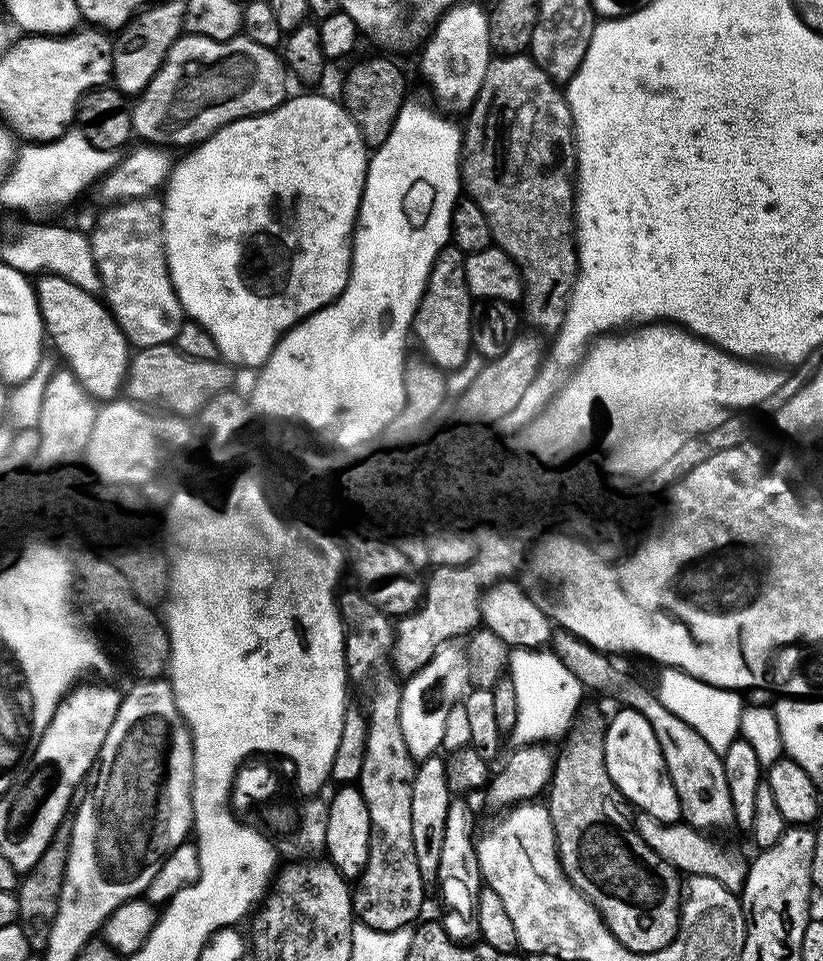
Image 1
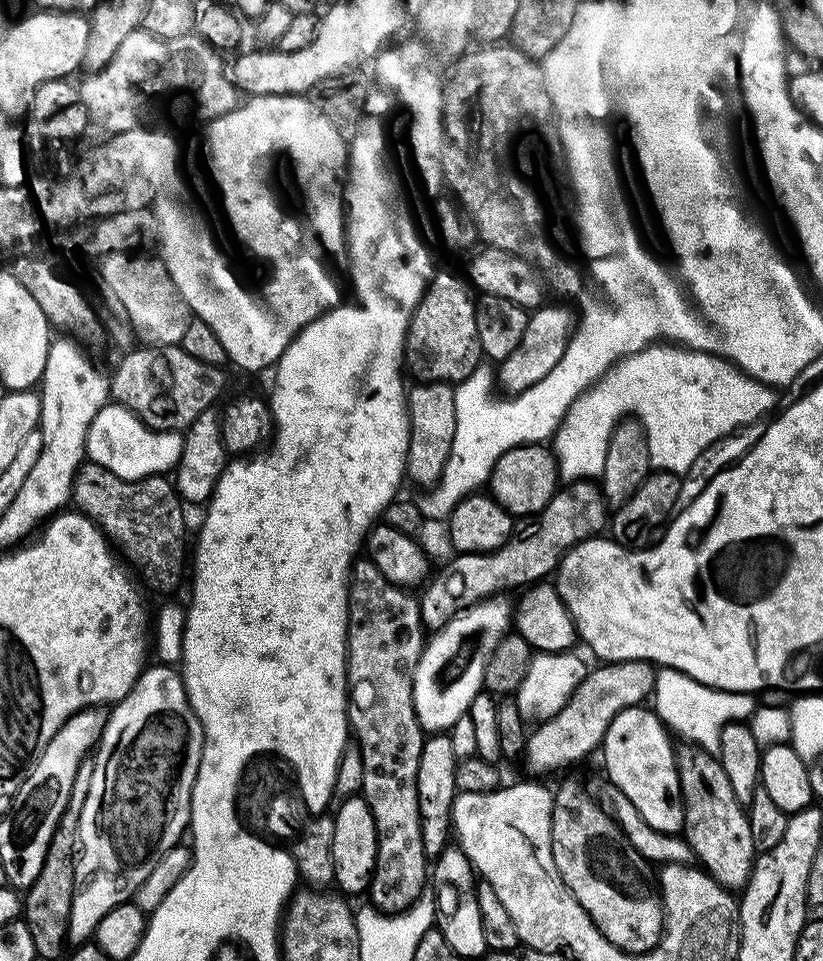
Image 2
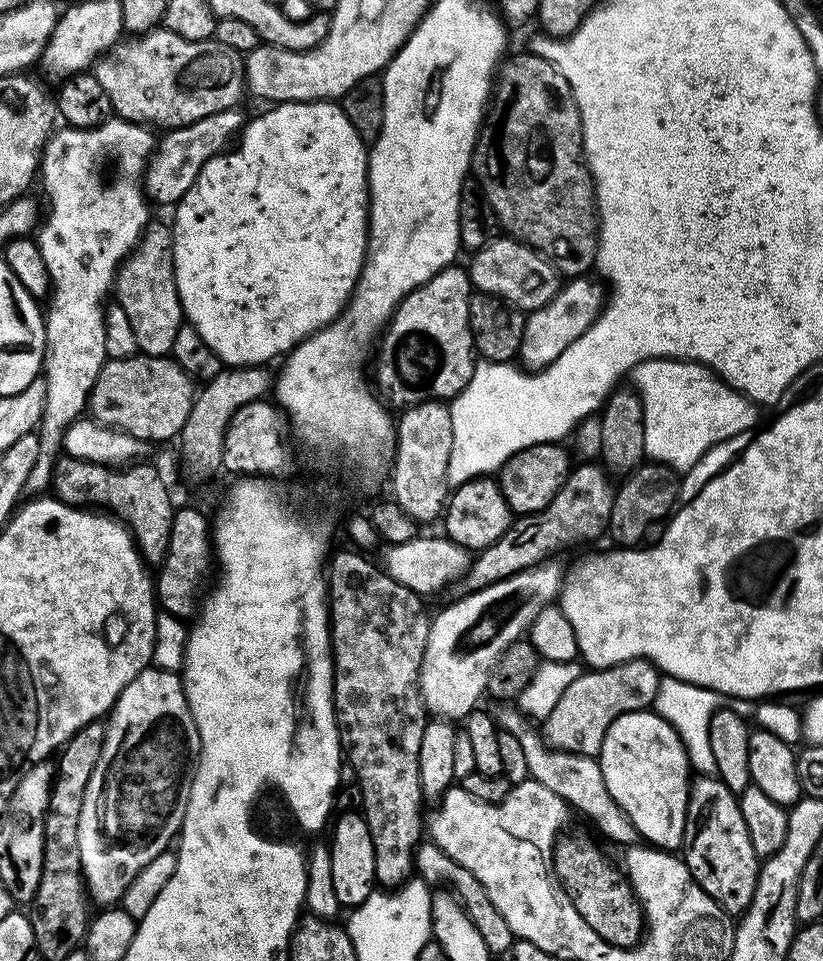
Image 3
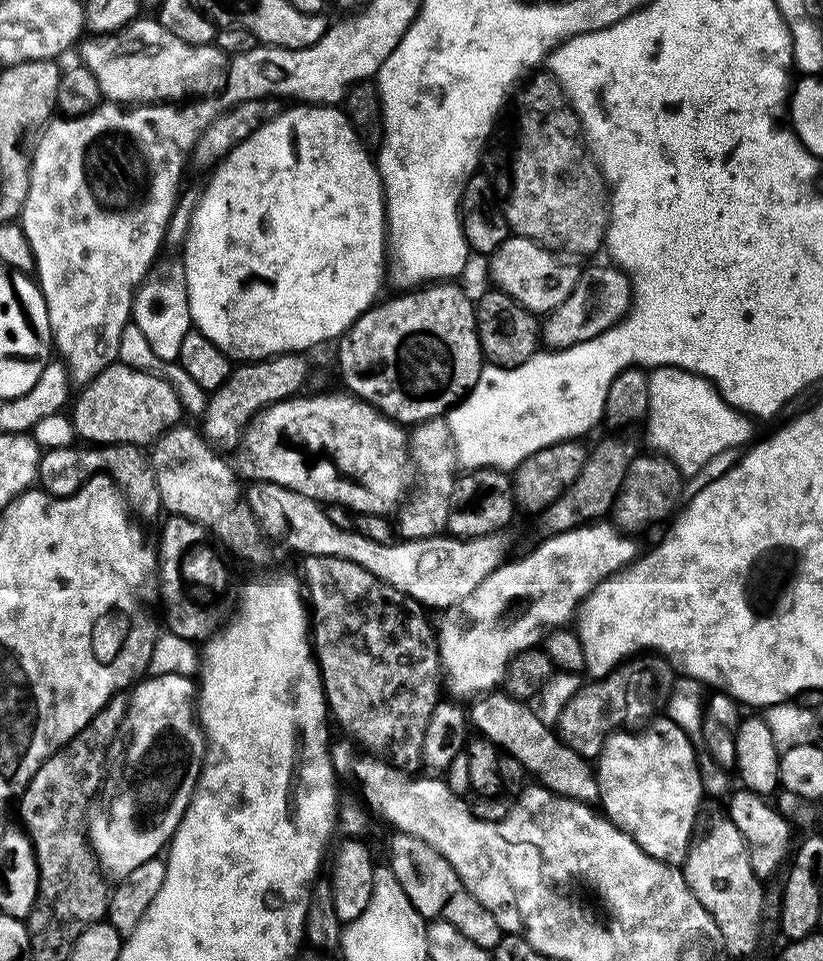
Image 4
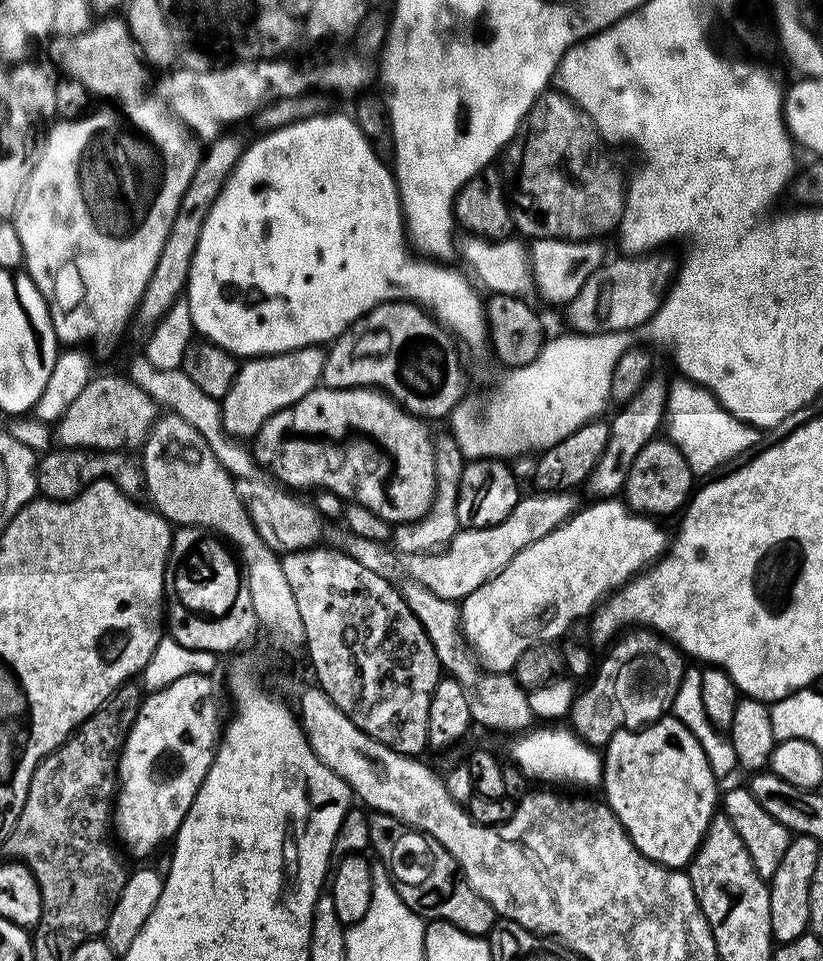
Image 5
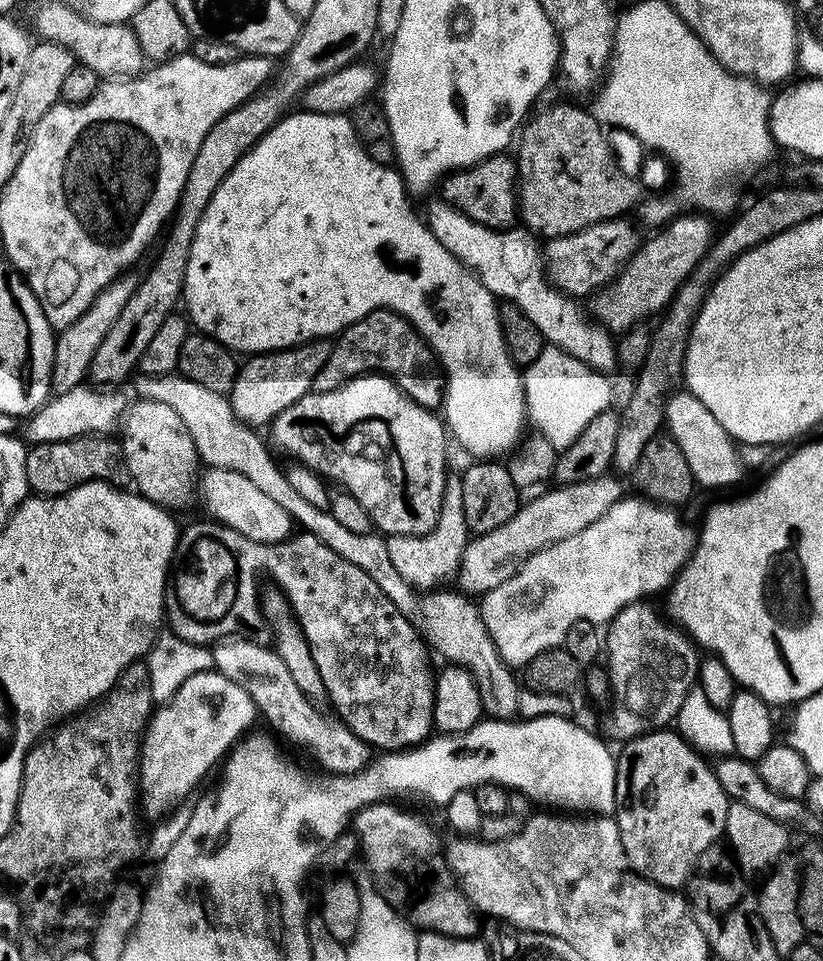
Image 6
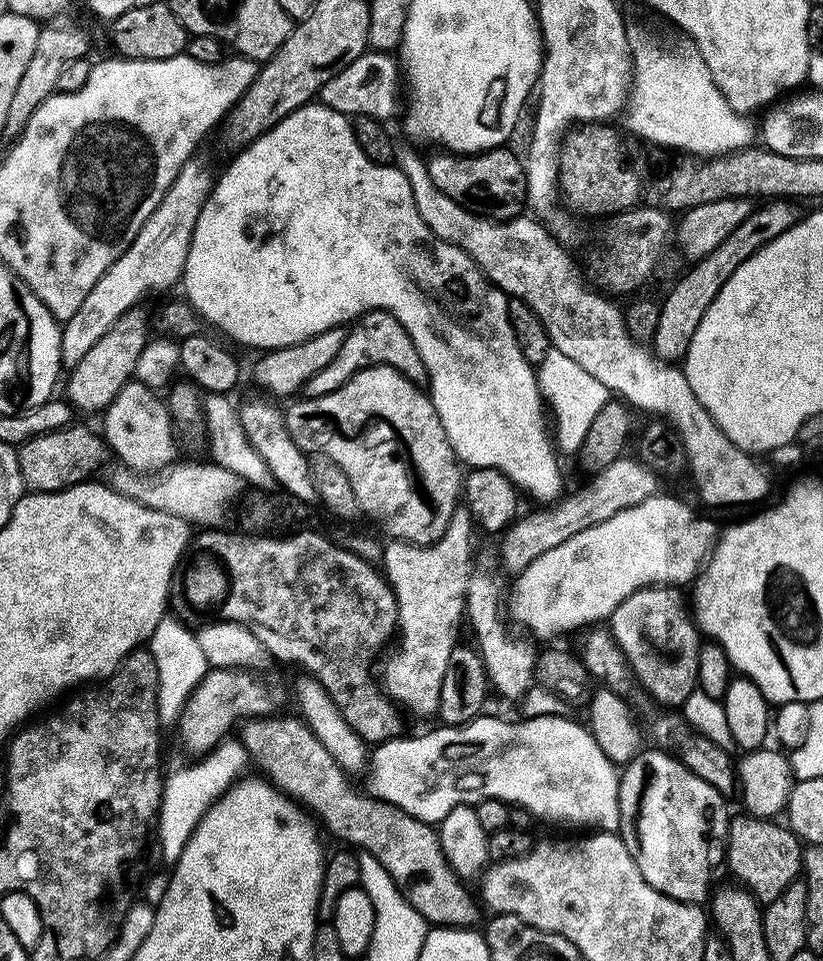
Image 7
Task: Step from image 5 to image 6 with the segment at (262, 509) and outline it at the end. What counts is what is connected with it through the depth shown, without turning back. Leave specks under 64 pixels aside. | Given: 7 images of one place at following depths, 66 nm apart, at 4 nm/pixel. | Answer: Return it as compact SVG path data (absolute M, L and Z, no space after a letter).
M208 468L199 481L198 490L199 493L201 491L204 494L204 508L206 511L212 512L213 521L238 530L238 534L246 534L246 538L250 538L254 542L281 544L282 541L293 535L294 521L290 513L282 510L282 506L278 506L278 502L274 502L269 495L258 490L258 486L254 486L254 482L250 482L250 478L246 478L234 470Z

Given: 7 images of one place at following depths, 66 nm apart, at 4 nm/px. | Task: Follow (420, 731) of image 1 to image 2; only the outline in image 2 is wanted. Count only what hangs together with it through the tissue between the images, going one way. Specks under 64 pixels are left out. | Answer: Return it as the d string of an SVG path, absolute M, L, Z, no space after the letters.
M497 594L488 597L473 608L467 608L459 612L448 625L439 629L436 636L427 641L420 660L416 663L416 669L412 675L412 706L416 711L416 720L421 729L428 734L444 734L452 729L454 722L467 713L470 702L484 688L484 667L492 656L492 651L498 647L500 641L509 635L514 624L514 604L508 601L509 597L504 594Z

